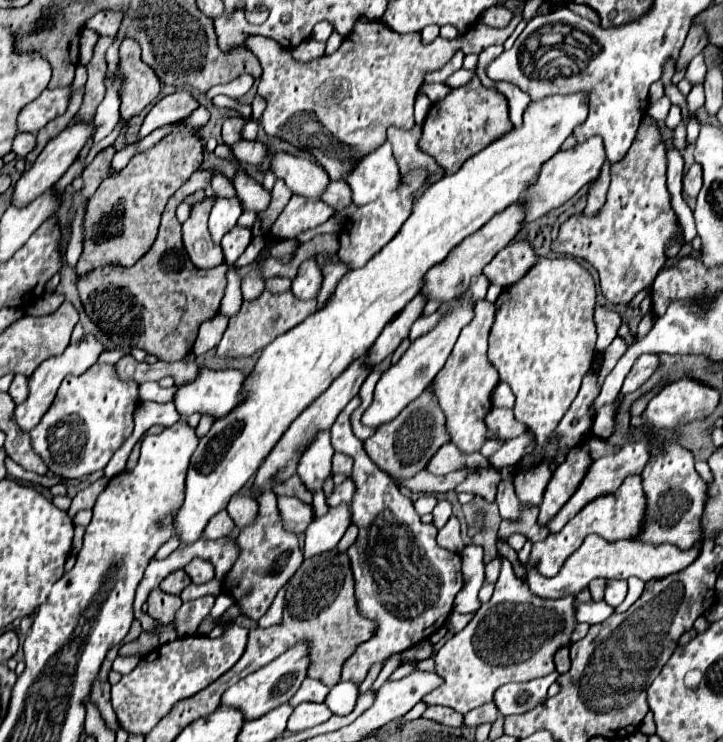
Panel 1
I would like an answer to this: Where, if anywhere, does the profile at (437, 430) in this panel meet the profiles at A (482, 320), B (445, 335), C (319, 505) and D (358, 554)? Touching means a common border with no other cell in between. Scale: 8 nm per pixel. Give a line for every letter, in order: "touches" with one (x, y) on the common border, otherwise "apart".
A: touches (443, 412)
B: touches (404, 407)
C: apart
D: touches (374, 462)

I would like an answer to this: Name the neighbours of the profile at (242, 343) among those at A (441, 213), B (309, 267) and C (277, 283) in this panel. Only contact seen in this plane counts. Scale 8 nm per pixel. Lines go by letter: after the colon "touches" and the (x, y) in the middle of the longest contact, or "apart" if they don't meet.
A: touches (286, 331)
B: touches (301, 298)
C: touches (278, 293)

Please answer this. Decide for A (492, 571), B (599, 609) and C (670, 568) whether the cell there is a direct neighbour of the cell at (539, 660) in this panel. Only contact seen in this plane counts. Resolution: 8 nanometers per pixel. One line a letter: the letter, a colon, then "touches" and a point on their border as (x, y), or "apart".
A: touches (500, 569)
B: touches (574, 614)
C: touches (545, 597)

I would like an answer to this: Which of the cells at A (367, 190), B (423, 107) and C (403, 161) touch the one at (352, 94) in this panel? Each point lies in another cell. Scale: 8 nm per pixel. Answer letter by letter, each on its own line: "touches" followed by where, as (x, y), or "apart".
A: touches (361, 158)
B: touches (413, 108)
C: touches (396, 126)

